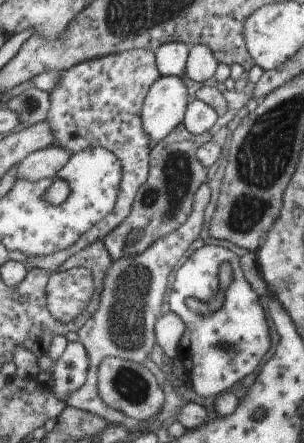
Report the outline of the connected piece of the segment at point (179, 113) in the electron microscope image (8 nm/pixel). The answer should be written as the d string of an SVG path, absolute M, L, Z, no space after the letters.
M162 76L152 86L143 109L144 132L157 145L175 132L187 116L189 89L182 77Z

